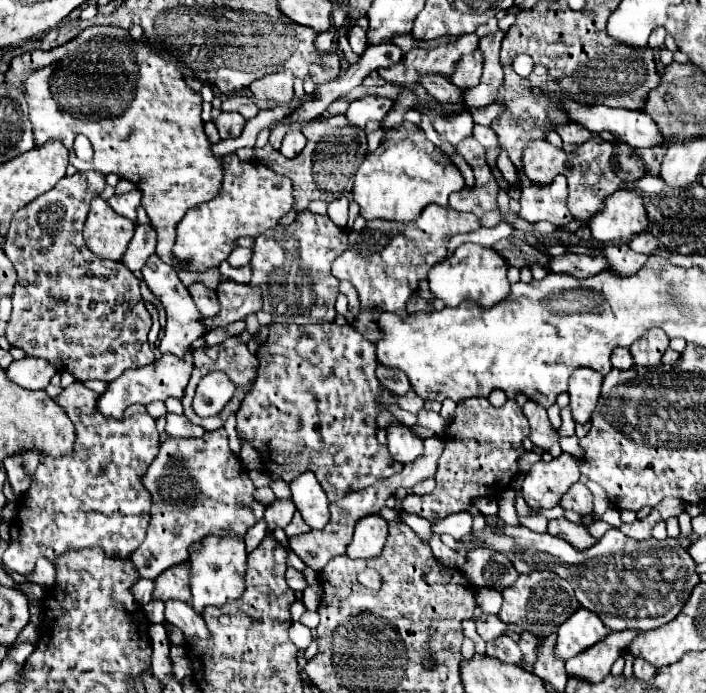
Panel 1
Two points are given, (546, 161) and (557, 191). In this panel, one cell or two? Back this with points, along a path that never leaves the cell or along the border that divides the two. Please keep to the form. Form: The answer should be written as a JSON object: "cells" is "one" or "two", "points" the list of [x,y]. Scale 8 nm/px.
{"cells":"two","points":[[526,178],[538,186],[545,186],[551,184],[551,181],[558,174],[562,174],[568,181],[568,199],[566,204],[573,220]]}

